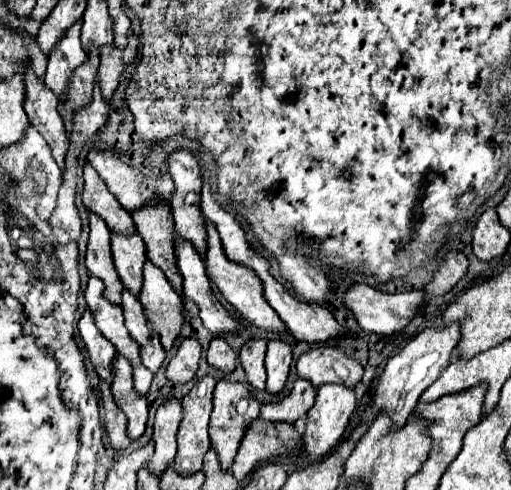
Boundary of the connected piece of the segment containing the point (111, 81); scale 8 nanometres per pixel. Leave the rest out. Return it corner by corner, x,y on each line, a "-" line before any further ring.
128,32
128,46
124,50
118,50
114,44
112,46
104,46
104,50
100,50
100,68
98,68
98,76
100,76
100,88
106,100
112,98
118,80
124,72
126,62
132,62
136,56
136,48
138,48
138,38
134,36
134,32

